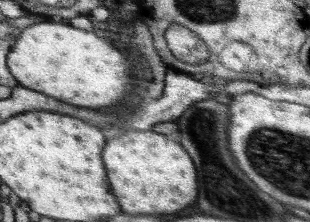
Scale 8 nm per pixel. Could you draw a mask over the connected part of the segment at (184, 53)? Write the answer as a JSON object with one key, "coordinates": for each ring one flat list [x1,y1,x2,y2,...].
{"coordinates":[[171,25,164,34,168,47,177,59,201,65,208,61,210,50,204,40,185,26]]}

